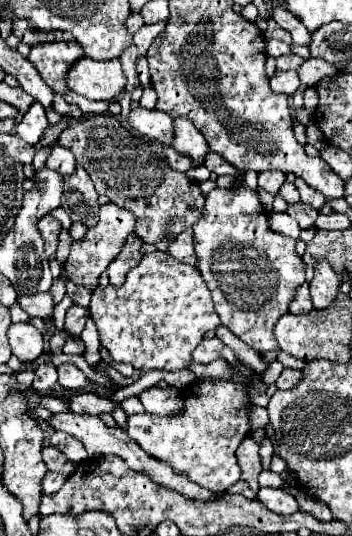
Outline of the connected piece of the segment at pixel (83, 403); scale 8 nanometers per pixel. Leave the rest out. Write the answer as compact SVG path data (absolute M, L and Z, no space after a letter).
M83 392L83 394L67 394L65 396L65 402L69 404L71 412L75 414L95 414L99 416L101 412L113 412L113 408L117 408L119 404L109 400L109 398L103 398L103 396L97 396L93 392Z

